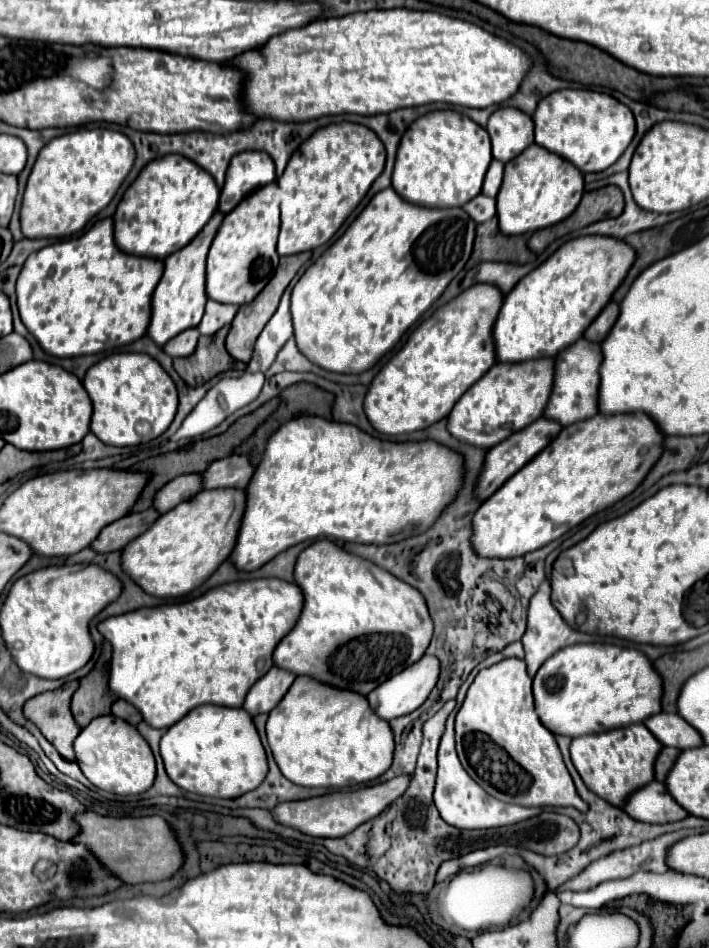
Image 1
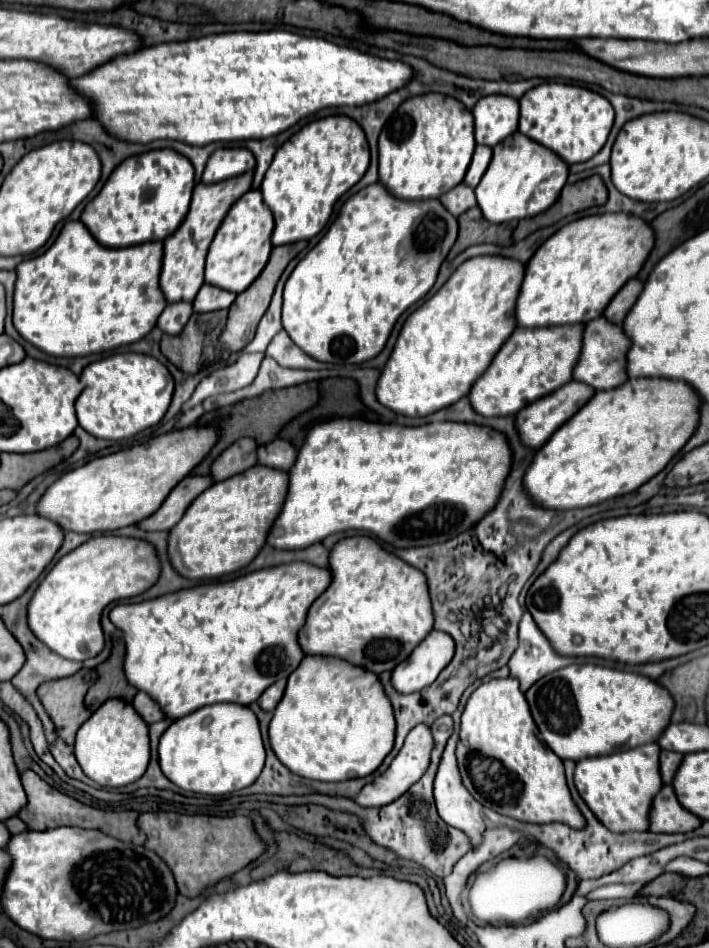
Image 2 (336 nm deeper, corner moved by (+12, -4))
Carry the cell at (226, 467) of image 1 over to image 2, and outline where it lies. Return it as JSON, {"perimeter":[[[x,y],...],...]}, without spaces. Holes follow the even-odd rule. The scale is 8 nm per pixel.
{"perimeter":[[[279,438],[257,448],[257,464],[277,468],[283,472],[287,472],[293,466],[293,456],[295,456],[295,448]]]}

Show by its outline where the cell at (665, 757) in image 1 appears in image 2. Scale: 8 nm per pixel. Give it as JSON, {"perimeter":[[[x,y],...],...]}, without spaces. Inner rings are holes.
{"perimeter":[[[661,750],[661,778],[663,778],[663,784],[671,784],[681,760],[683,760],[683,754]]]}

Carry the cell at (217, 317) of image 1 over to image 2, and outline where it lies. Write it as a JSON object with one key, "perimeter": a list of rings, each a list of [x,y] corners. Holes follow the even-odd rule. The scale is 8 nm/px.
{"perimeter":[[[203,284],[197,298],[193,300],[193,312],[197,314],[205,314],[205,312],[215,312],[215,310],[223,310],[229,308],[235,300],[233,292],[225,292],[221,288],[213,288],[209,284]]]}

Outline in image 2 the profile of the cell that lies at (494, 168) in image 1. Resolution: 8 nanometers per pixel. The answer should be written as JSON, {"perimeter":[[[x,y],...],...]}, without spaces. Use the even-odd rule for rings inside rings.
{"perimeter":[[[477,146],[477,148],[475,148],[475,154],[473,154],[473,160],[471,160],[471,166],[469,166],[469,170],[467,170],[463,182],[465,182],[467,186],[475,188],[475,186],[479,184],[479,180],[483,178],[483,174],[485,174],[489,162],[491,162],[491,148]]]}

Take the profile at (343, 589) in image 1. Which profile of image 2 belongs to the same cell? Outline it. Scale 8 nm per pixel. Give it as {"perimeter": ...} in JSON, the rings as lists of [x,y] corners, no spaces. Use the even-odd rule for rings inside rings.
{"perimeter":[[[351,536],[339,540],[329,554],[331,584],[329,588],[311,604],[307,622],[299,630],[299,646],[307,656],[337,656],[353,666],[365,668],[373,674],[389,672],[399,662],[403,662],[413,648],[433,630],[433,612],[429,604],[427,580],[417,568],[405,564],[383,550],[369,536]]]}

